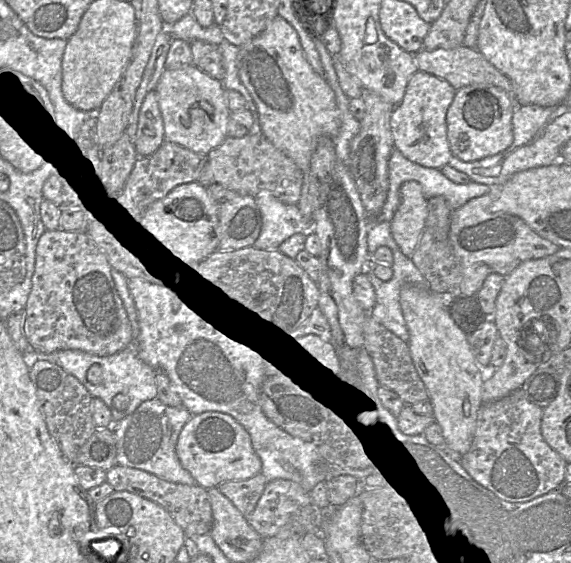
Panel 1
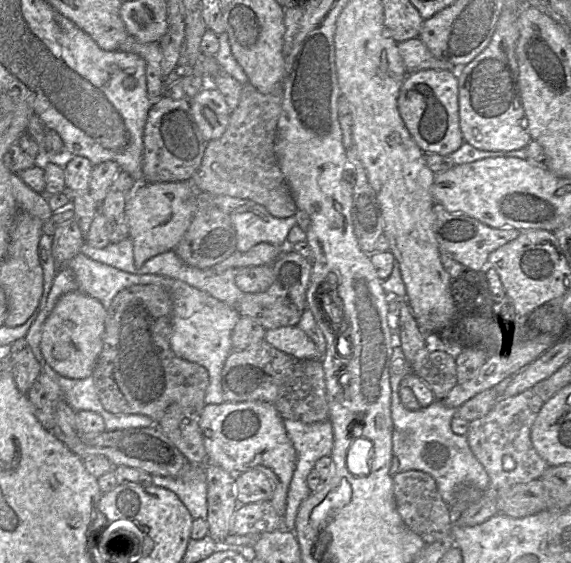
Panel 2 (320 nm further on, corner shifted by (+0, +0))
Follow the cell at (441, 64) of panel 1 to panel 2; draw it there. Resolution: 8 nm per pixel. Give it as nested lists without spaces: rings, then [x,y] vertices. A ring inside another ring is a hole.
[[[419,37],[398,43],[398,51],[407,74],[424,69],[452,70],[454,67],[436,58]]]

